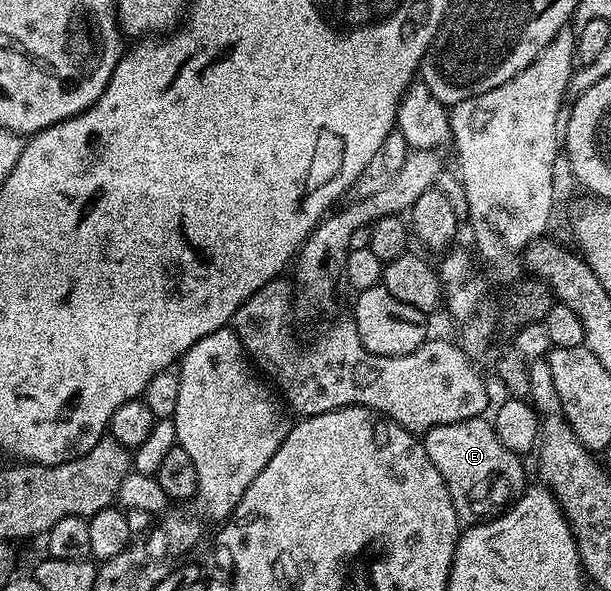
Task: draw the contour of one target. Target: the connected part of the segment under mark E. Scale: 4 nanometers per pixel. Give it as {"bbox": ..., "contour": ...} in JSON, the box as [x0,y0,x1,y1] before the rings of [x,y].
{"bbox":[422,417,526,520],"contour":[[[487,417],[435,426],[423,435],[422,441],[426,456],[430,456],[434,468],[438,468],[461,520],[476,520],[503,511],[526,489],[521,455],[510,452],[510,448],[498,440],[496,429]]]}

